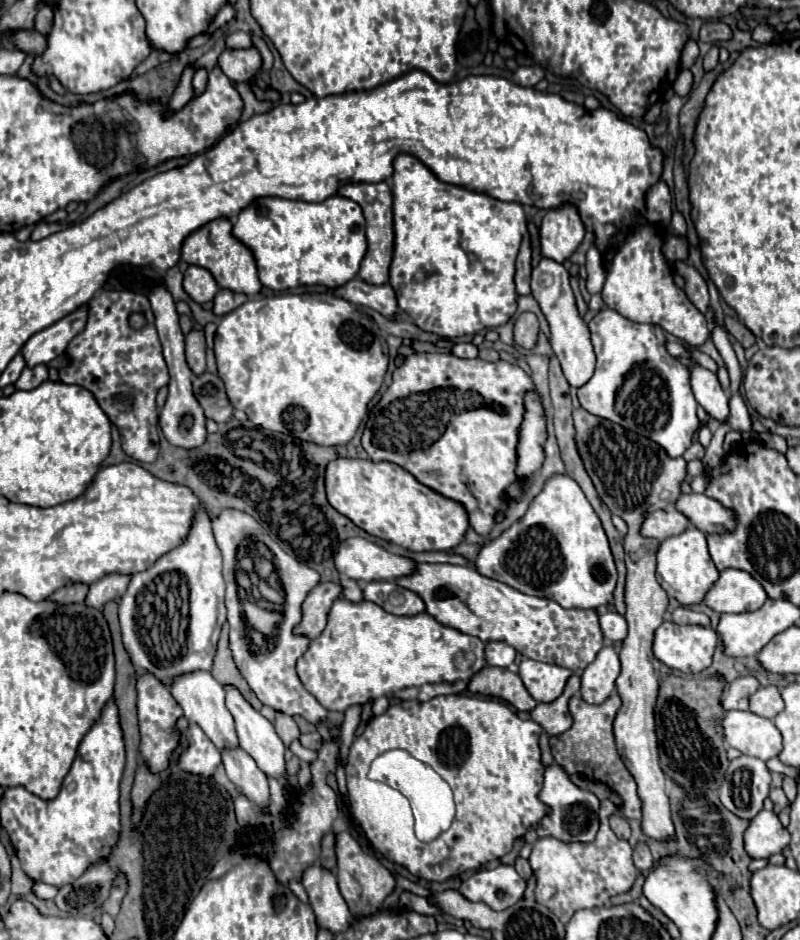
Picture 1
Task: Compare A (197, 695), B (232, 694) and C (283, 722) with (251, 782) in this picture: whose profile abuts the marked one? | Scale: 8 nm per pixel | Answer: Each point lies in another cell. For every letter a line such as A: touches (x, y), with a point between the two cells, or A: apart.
A: touches (229, 747)
B: touches (253, 760)
C: apart

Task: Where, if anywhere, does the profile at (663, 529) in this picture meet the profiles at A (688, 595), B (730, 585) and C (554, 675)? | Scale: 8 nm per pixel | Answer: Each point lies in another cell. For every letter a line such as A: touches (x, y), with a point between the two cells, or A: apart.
A: touches (675, 534)
B: apart
C: apart

